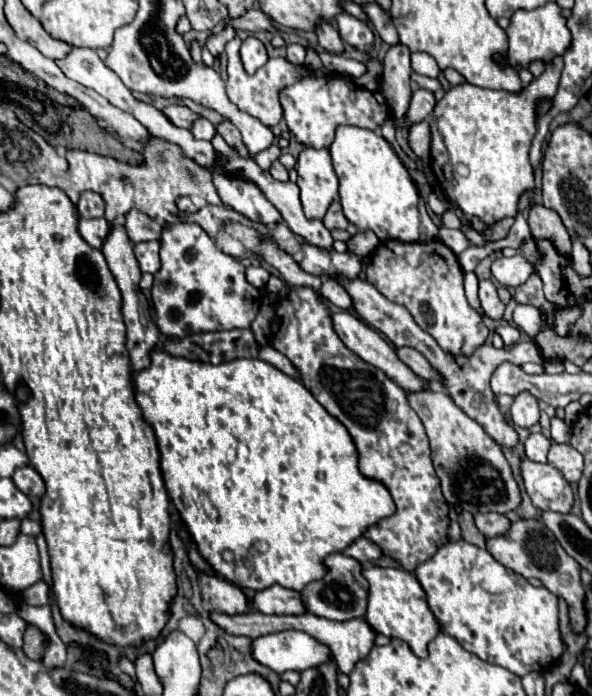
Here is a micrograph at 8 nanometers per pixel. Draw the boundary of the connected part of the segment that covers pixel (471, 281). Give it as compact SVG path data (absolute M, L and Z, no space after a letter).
M466 273L466 279L464 279L464 289L466 289L466 297L468 297L468 303L478 309L482 315L482 307L480 307L480 301L478 301L478 279L474 273Z

